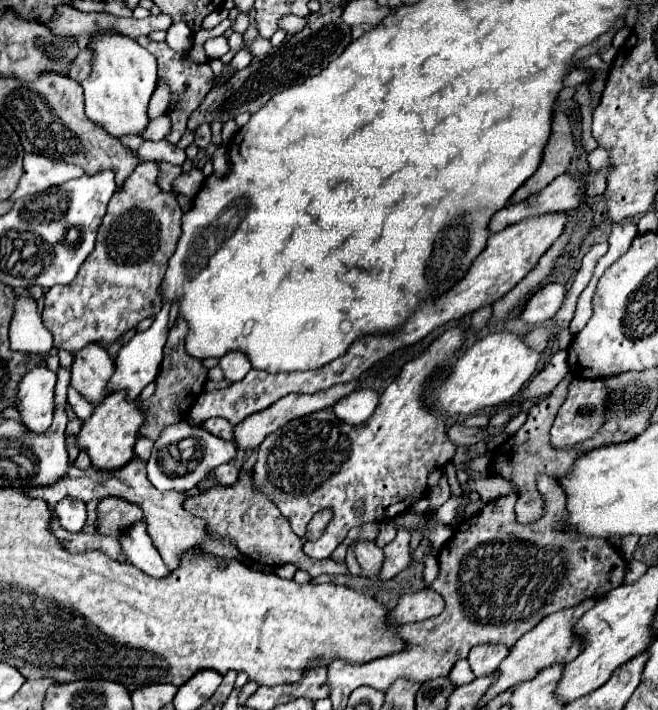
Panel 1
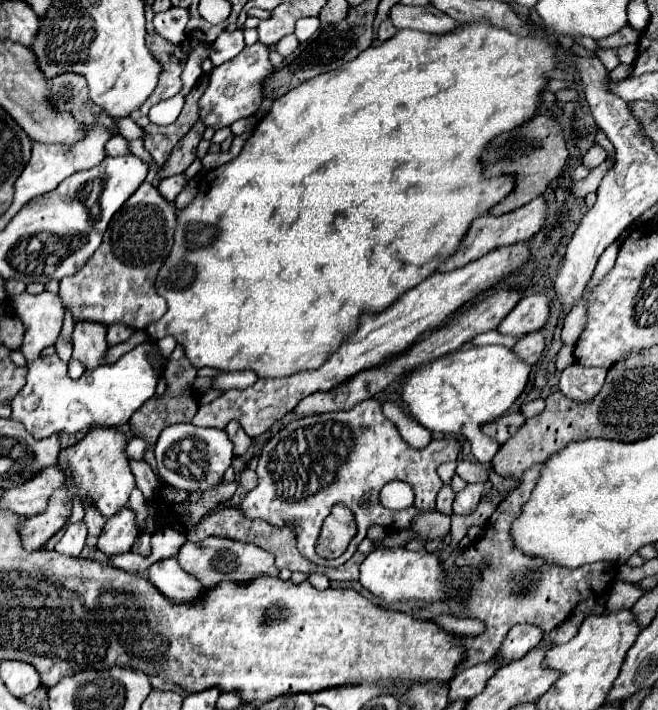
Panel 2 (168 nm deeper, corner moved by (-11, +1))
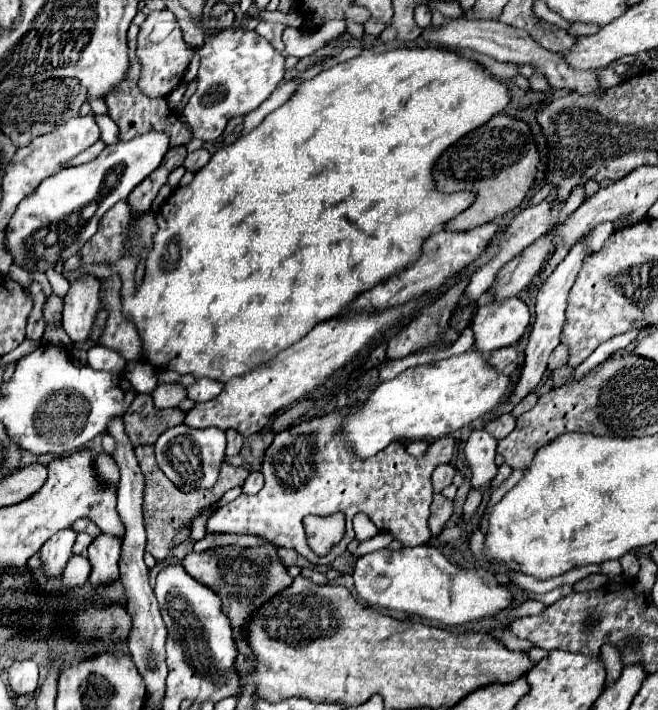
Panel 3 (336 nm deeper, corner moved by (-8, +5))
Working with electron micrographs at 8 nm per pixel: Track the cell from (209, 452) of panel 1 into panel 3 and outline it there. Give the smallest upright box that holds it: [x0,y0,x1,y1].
[156,425,226,491]

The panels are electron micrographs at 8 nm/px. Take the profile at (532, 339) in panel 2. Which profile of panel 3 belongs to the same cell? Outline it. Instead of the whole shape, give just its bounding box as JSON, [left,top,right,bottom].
[490,345,520,375]

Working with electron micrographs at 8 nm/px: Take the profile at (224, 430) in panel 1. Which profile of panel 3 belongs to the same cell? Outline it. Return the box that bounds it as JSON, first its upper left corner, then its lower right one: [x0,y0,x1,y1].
[226,431,244,455]

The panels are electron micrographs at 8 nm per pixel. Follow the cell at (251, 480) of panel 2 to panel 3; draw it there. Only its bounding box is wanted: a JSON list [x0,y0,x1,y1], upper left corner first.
[242,471,264,495]

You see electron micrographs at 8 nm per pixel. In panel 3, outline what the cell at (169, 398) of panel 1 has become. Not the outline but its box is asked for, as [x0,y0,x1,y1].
[124,395,186,445]

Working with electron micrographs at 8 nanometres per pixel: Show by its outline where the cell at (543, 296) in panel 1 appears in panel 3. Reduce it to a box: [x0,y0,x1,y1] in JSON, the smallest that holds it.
[472,297,530,351]

